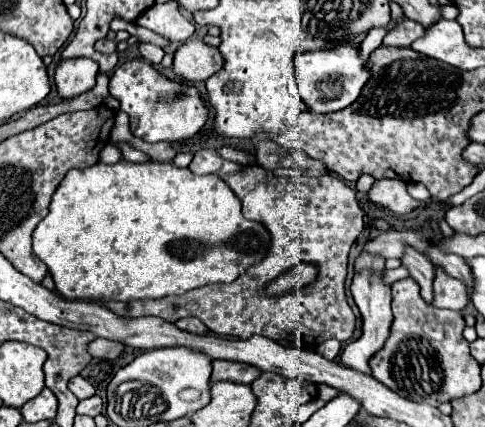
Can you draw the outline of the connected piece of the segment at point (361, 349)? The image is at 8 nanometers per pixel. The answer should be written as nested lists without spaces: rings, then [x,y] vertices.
[[[361,271],[355,273],[353,283],[351,283],[351,293],[355,299],[355,305],[361,311],[361,319],[363,319],[363,333],[355,343],[349,343],[343,353],[341,353],[341,363],[353,371],[371,375],[371,367],[369,367],[369,359],[385,345],[387,337],[389,337],[389,329],[391,329],[391,321],[393,321],[393,313],[391,313],[391,289],[387,285],[383,285],[383,273],[371,273],[371,271]]]

